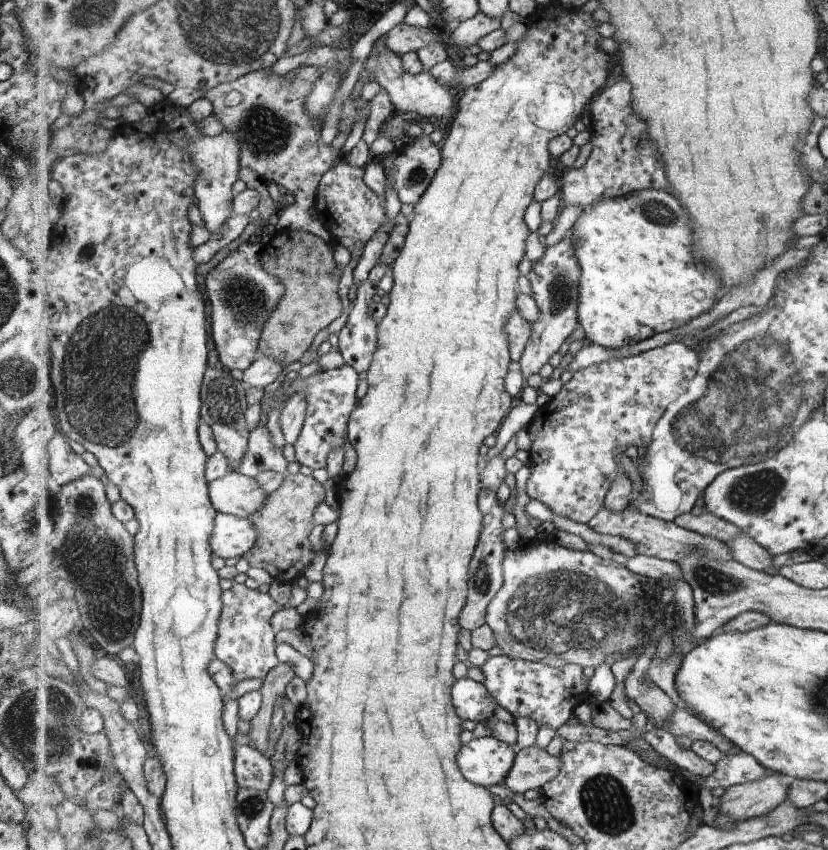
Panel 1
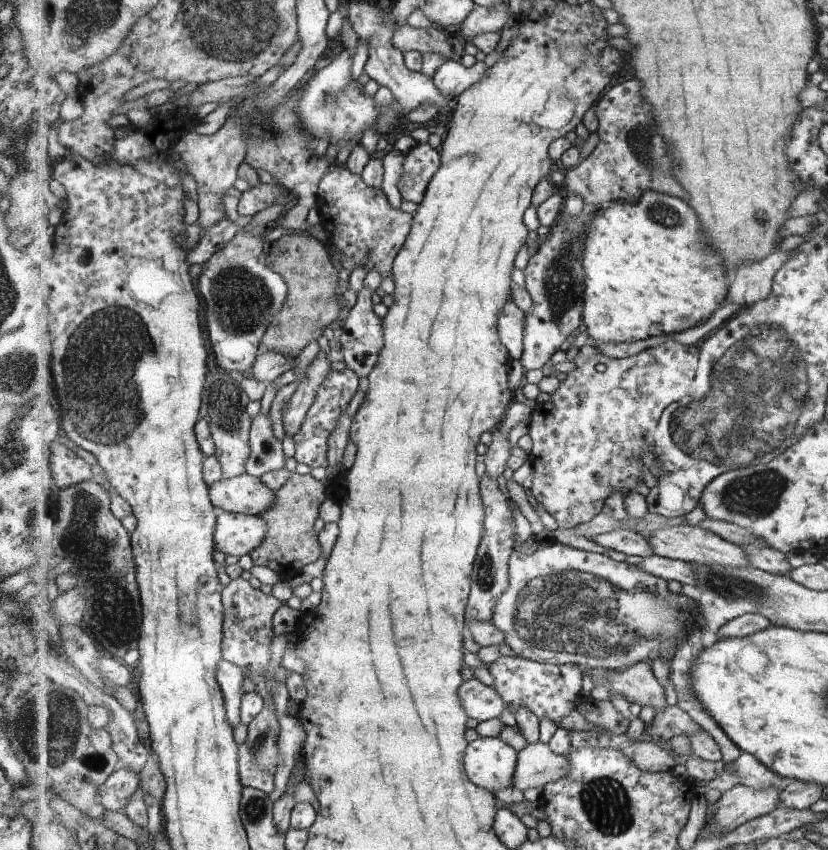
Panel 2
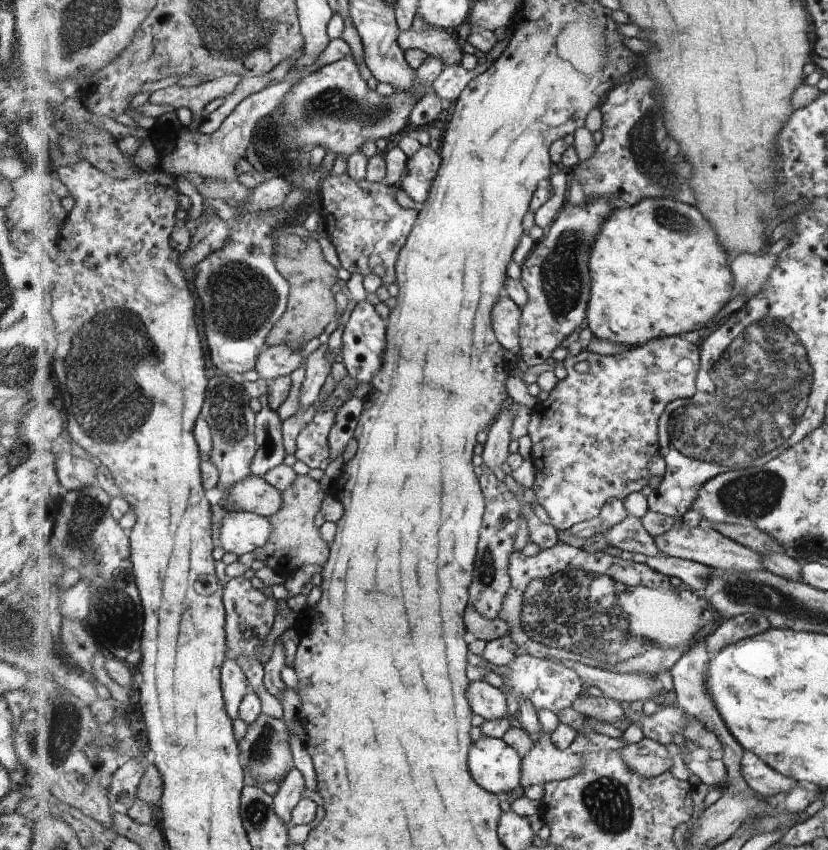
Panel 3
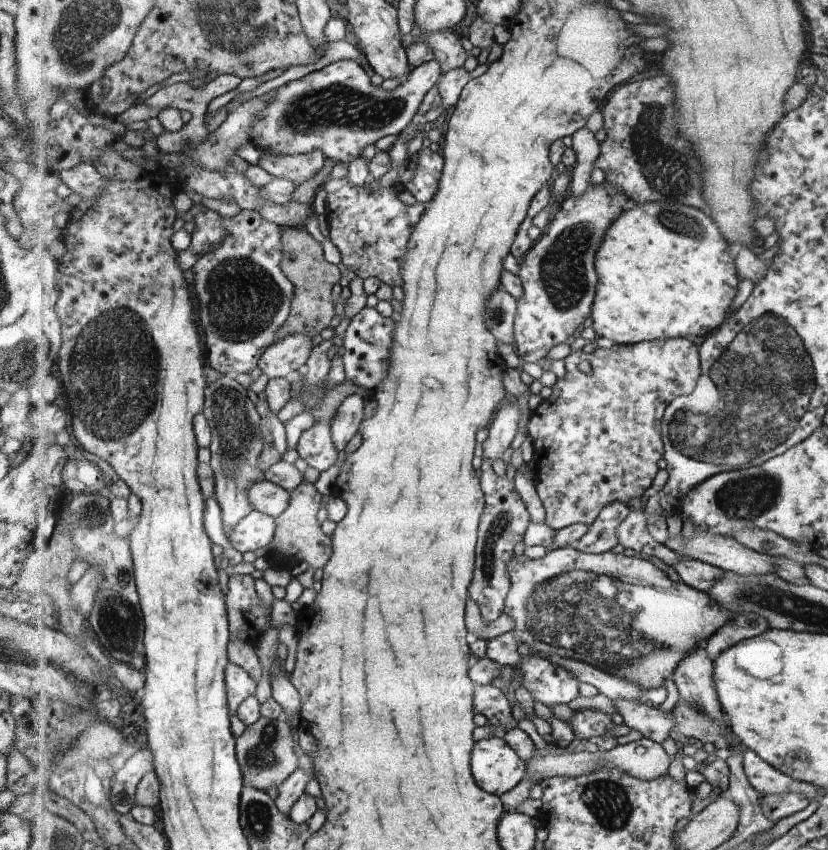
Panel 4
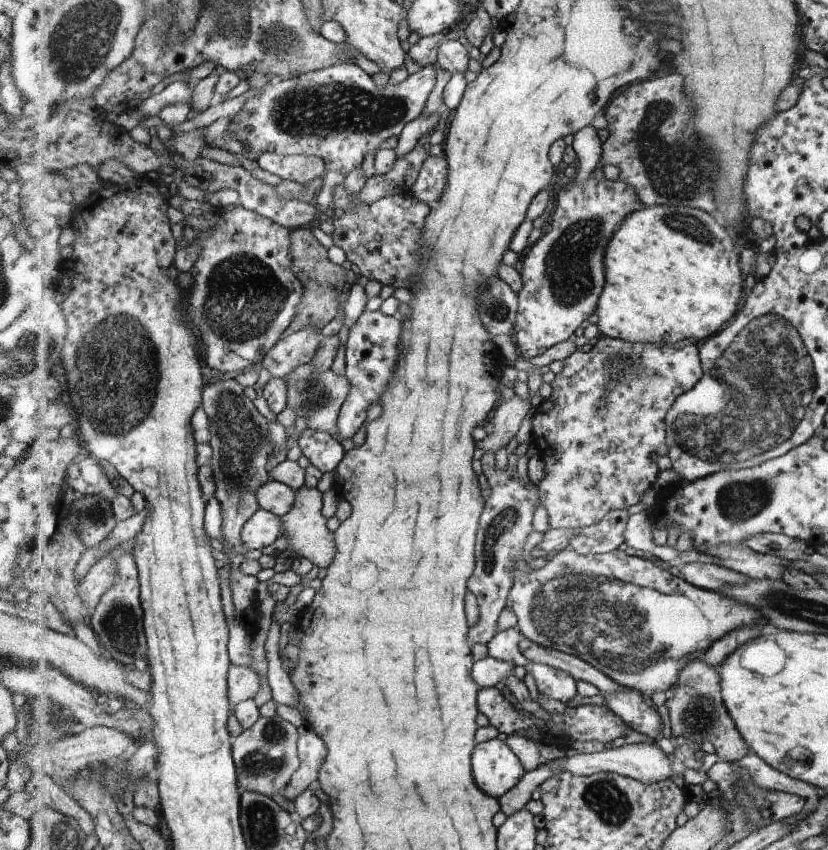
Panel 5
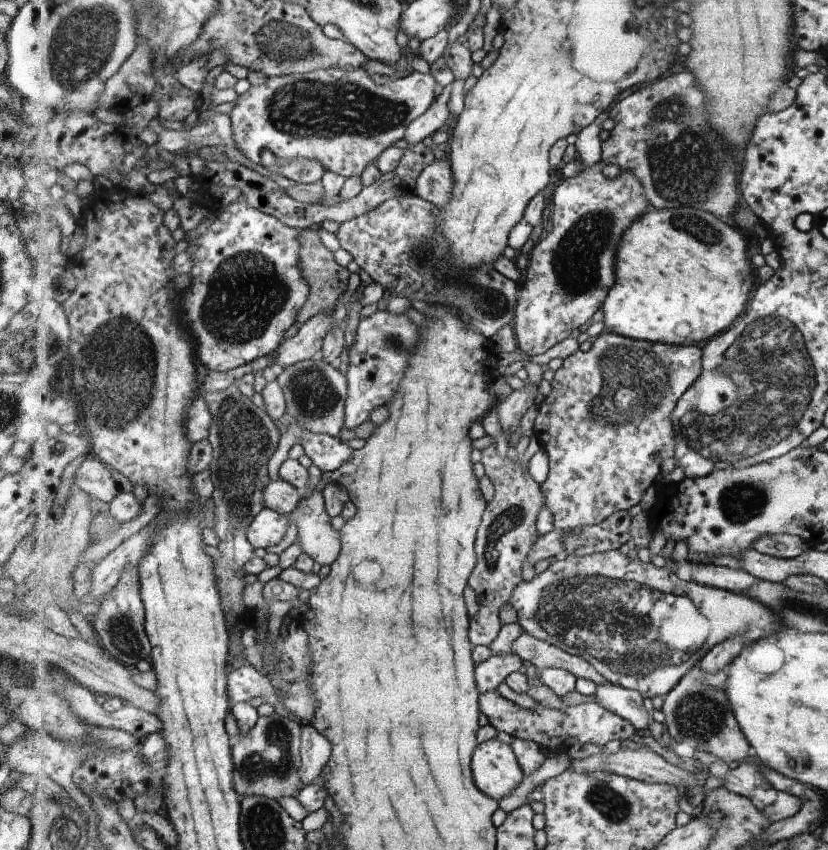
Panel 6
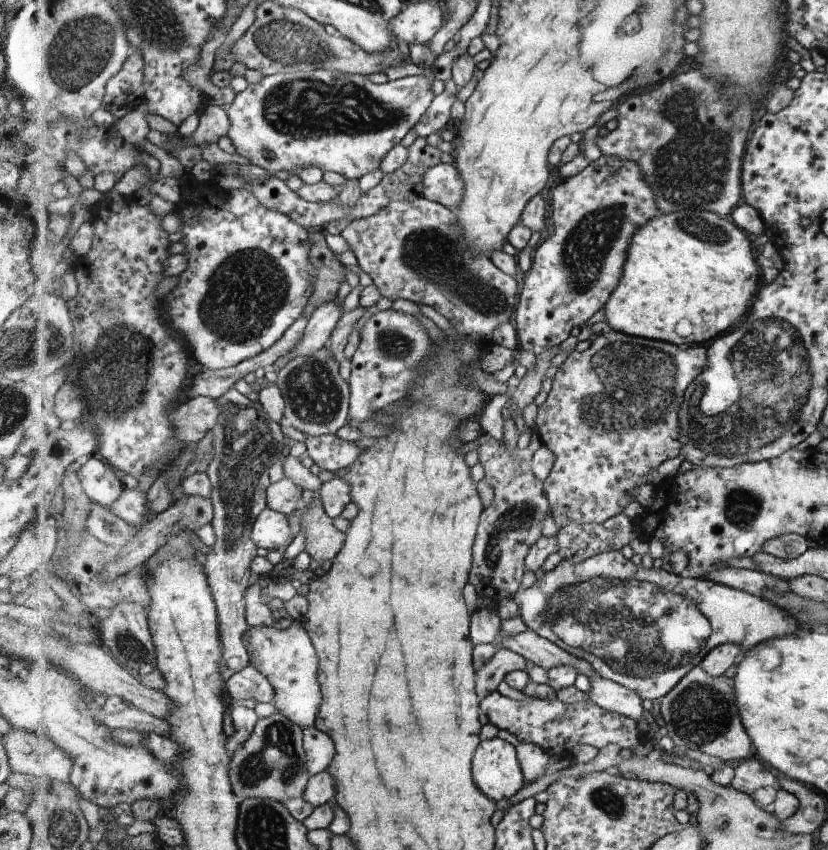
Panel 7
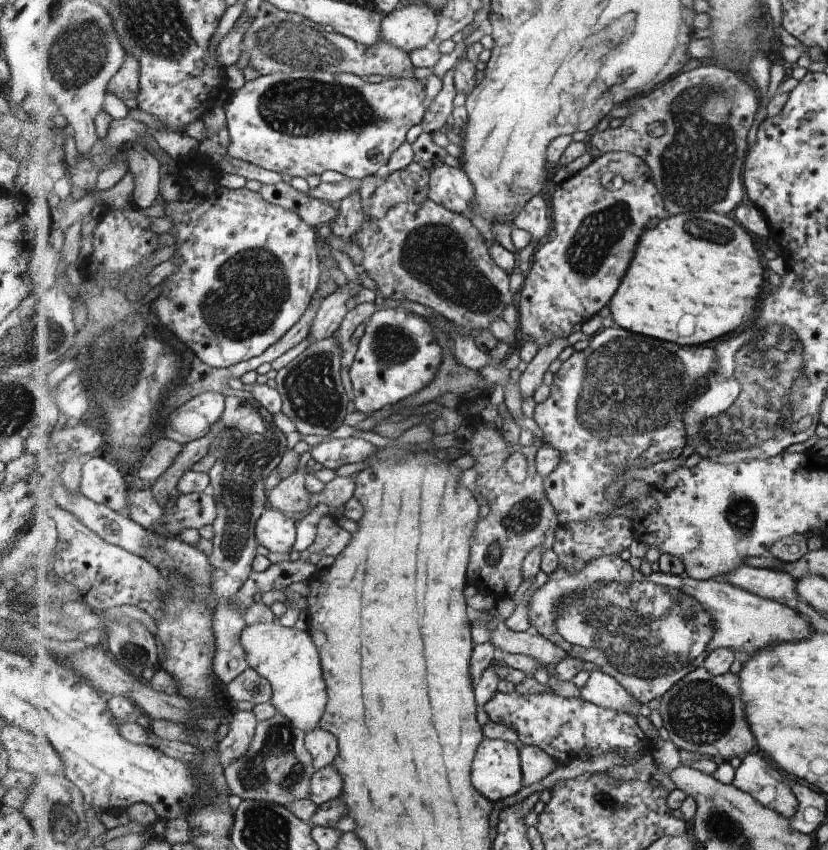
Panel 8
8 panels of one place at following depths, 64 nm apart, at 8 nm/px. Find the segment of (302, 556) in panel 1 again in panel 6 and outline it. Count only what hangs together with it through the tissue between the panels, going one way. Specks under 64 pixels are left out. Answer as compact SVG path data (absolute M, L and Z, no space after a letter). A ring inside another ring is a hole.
M312 491L288 516L289 525L297 529L296 540L303 553L321 566L333 565L342 550L341 534L331 526L323 492Z

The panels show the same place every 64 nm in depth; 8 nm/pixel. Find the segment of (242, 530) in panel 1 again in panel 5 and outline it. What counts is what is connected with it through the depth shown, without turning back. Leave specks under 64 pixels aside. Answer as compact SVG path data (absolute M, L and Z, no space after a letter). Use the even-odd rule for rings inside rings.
M257 510L256 515L244 525L241 541L245 551L260 550L271 546L282 533L282 518L268 512Z

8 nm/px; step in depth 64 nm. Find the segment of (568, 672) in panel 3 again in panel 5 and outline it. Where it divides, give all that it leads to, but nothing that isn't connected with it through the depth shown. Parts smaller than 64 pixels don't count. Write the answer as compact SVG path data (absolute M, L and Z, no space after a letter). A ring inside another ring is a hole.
M535 662L526 671L533 676L539 694L565 704L576 698L576 678L566 671Z

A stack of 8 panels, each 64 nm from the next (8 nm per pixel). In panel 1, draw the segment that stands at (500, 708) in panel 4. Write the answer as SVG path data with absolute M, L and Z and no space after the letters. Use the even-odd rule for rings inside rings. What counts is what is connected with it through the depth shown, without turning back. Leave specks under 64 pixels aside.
M468 677L457 679L453 688L454 704L463 720L488 721L494 716L497 700L483 683L475 682Z

